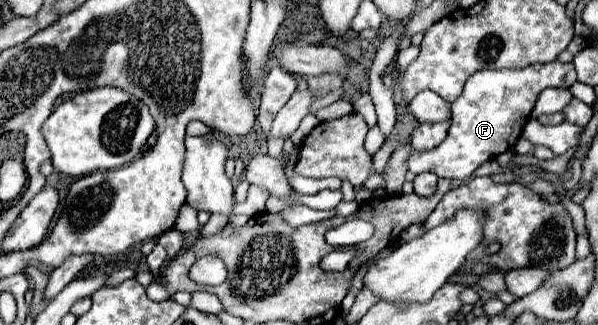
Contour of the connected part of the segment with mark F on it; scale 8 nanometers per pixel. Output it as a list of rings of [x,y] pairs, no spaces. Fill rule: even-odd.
[[[552,61],[546,65],[534,63],[522,69],[490,69],[474,73],[464,87],[464,93],[452,103],[452,125],[446,139],[432,151],[412,151],[408,159],[408,171],[432,172],[448,179],[468,179],[482,163],[514,149],[520,139],[540,91],[548,87],[568,89],[576,81],[574,65]]]

